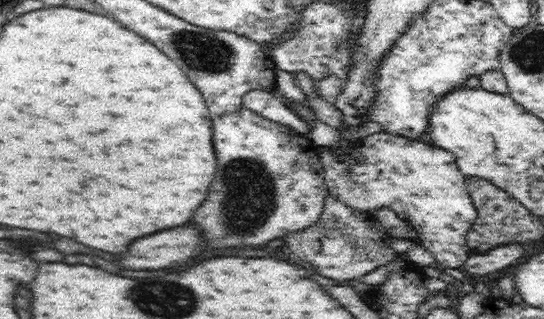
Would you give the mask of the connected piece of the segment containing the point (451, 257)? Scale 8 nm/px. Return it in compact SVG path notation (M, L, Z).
M386 132L375 133L374 135L369 135L369 137L359 141L359 147L357 149L357 155L355 157L344 157L339 160L335 159L336 153L330 149L330 147L320 147L320 160L324 167L324 183L326 184L327 195L335 196L339 201L347 204L347 206L362 211L375 214L380 207L387 207L393 209L395 214L399 216L403 221L408 223L408 227L412 232L412 239L422 247L424 247L429 253L433 254L435 261L439 263L444 268L450 267L451 269L458 269L463 271L463 265L467 259L472 255L472 249L467 246L465 241L465 235L467 231L471 229L473 222L477 217L477 210L475 209L474 203L472 202L470 193L468 192L466 177L457 169L457 163L455 163L455 155L451 155L449 151L443 151L439 147L433 147L433 145L424 143L421 139L411 140L410 138L405 138L402 136L387 134Z

